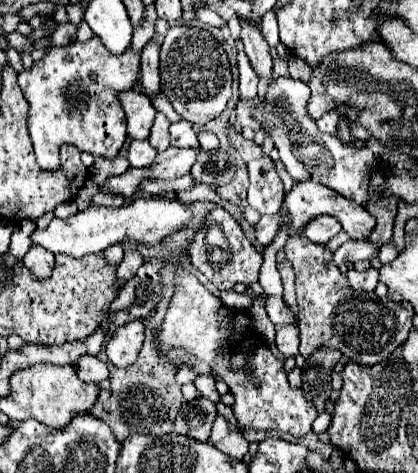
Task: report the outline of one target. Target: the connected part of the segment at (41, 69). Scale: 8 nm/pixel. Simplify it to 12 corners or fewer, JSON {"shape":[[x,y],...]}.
{"shape":[[100,38],[52,50],[18,76],[37,162],[59,148],[118,156],[116,102],[140,56]]}

